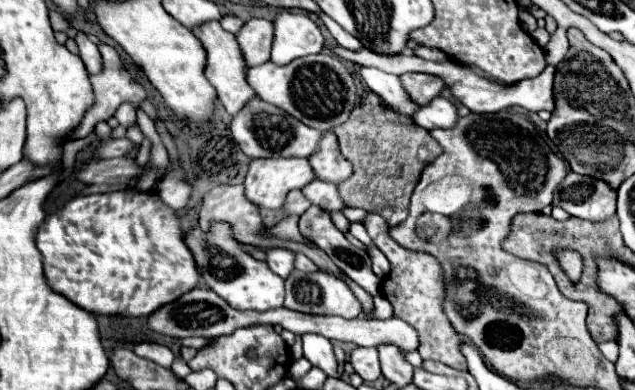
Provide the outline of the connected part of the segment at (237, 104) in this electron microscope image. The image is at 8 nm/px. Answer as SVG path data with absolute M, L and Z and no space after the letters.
M204 23L204 27L196 27L196 31L192 31L200 43L204 45L206 49L206 69L204 69L204 75L208 71L208 81L212 83L212 87L216 89L218 93L218 99L220 103L224 105L226 113L228 115L236 115L254 95L254 91L250 89L250 85L246 83L246 69L244 69L244 57L242 57L242 51L238 47L238 41L232 33L224 31L220 27L220 23Z

